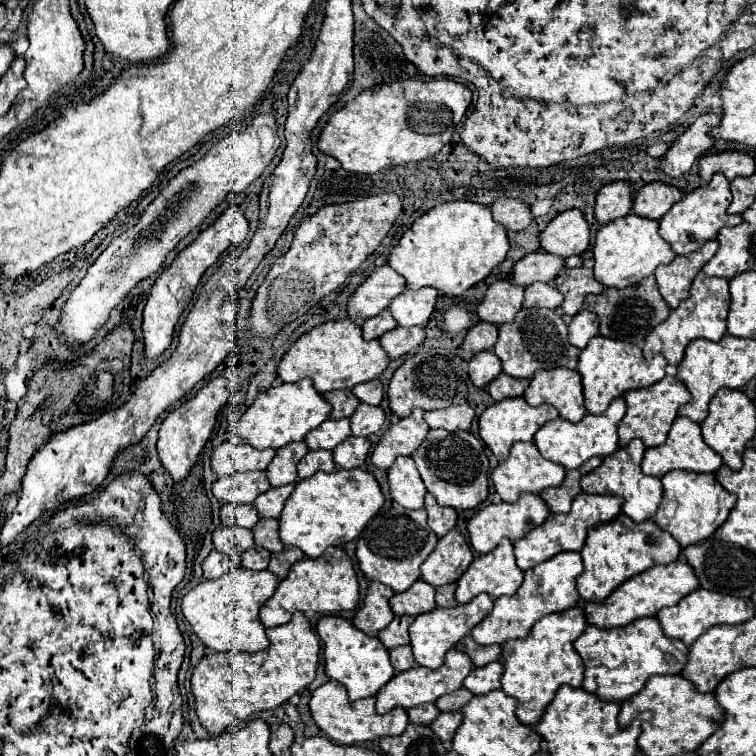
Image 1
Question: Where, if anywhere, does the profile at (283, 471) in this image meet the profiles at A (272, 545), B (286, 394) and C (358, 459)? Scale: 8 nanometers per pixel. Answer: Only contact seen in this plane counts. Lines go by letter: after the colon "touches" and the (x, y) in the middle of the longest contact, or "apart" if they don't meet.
A: apart
B: touches (289, 444)
C: apart

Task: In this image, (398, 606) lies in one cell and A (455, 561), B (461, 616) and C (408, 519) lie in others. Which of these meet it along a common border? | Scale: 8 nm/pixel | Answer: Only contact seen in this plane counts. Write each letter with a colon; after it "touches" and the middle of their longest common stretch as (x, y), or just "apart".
A: touches (428, 582)
B: touches (424, 612)
C: touches (408, 587)

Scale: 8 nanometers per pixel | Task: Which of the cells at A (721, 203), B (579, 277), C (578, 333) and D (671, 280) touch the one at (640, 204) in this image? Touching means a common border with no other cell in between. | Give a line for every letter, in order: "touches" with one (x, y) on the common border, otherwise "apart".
A: touches (670, 207)
B: apart
C: apart
D: apart

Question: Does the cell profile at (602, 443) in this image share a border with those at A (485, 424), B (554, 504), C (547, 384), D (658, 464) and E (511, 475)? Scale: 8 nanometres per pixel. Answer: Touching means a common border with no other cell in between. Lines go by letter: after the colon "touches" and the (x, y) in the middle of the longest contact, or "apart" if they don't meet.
A: touches (542, 426)
B: touches (584, 462)
C: touches (570, 420)
D: apart
E: touches (547, 458)

